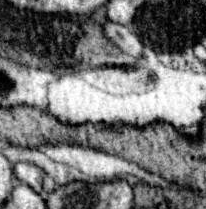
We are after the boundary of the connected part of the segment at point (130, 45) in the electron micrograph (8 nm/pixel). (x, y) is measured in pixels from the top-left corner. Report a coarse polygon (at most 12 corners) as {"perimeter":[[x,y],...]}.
{"perimeter":[[106,21],[106,37],[132,57],[142,57],[142,41],[120,23]]}

